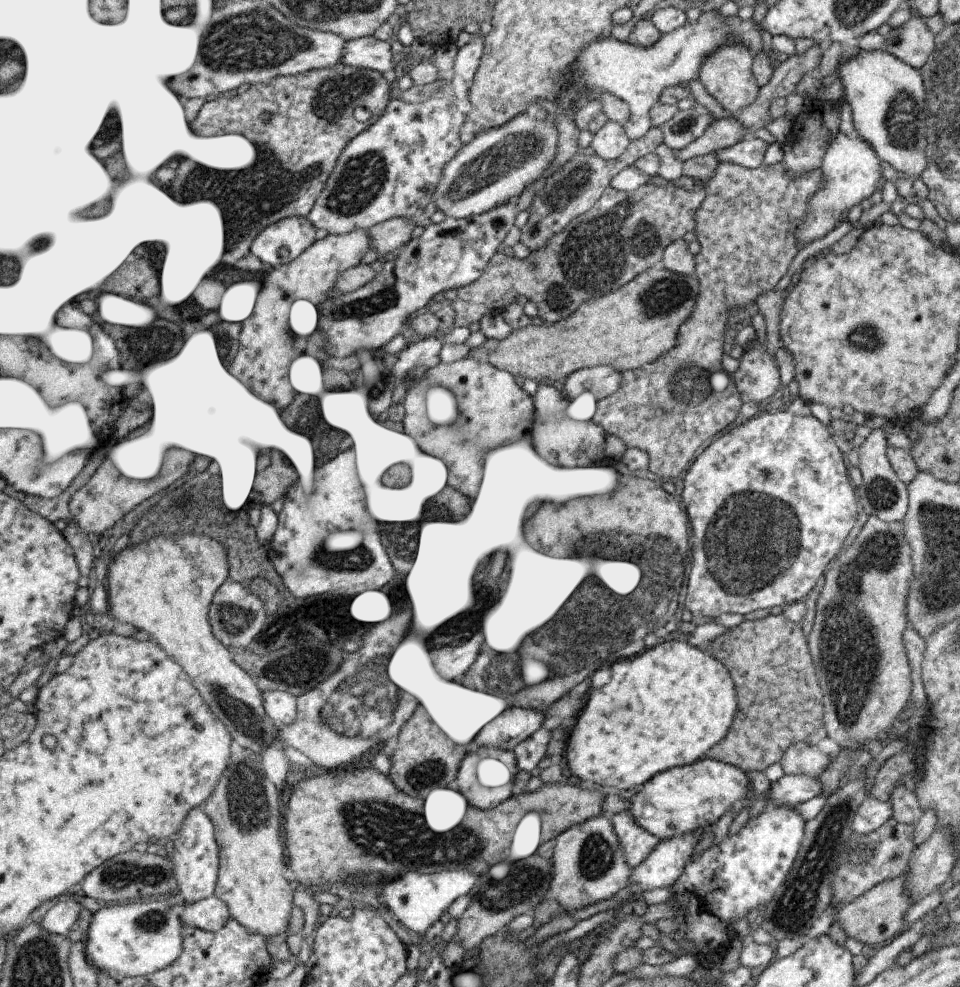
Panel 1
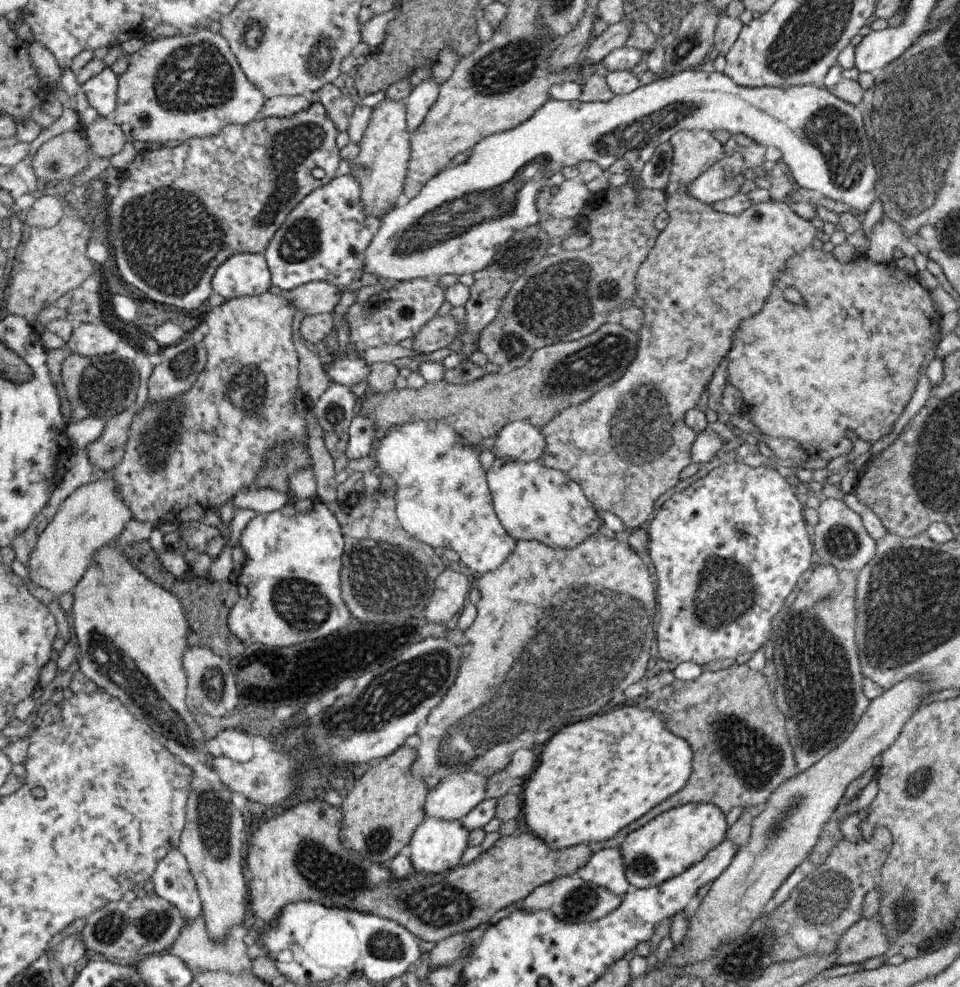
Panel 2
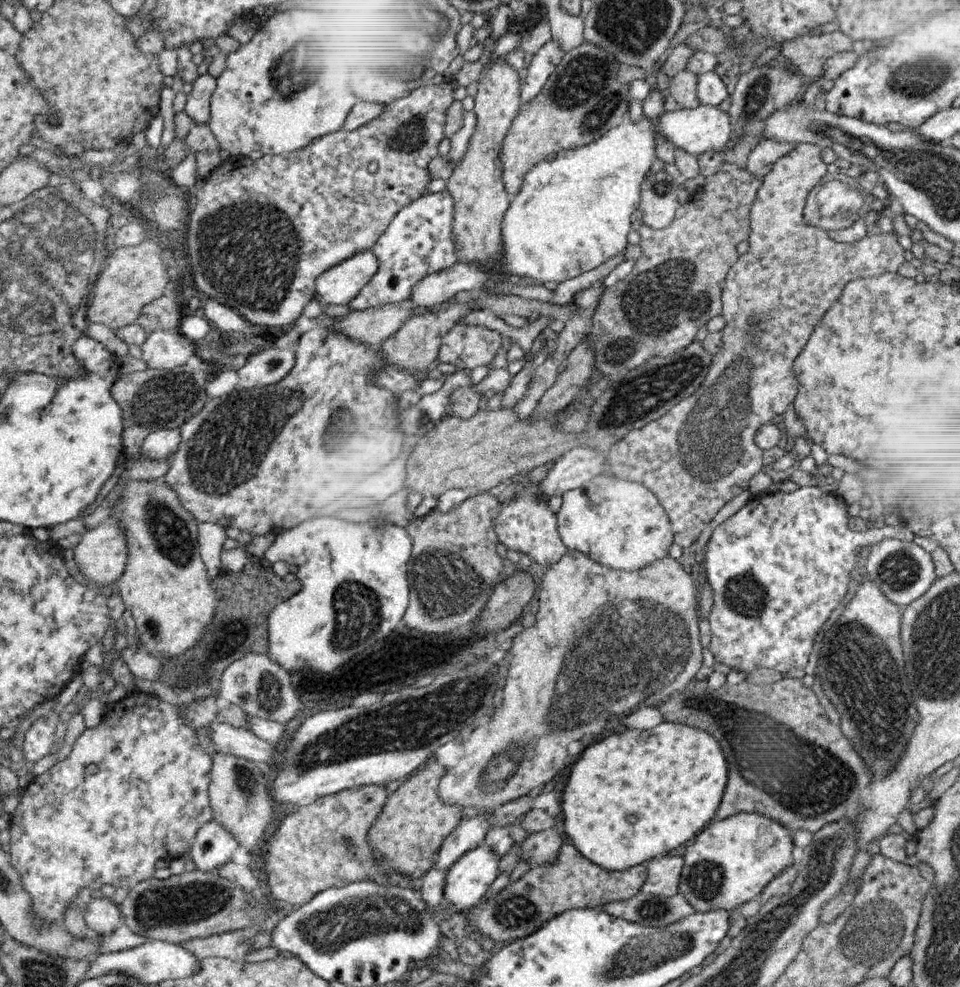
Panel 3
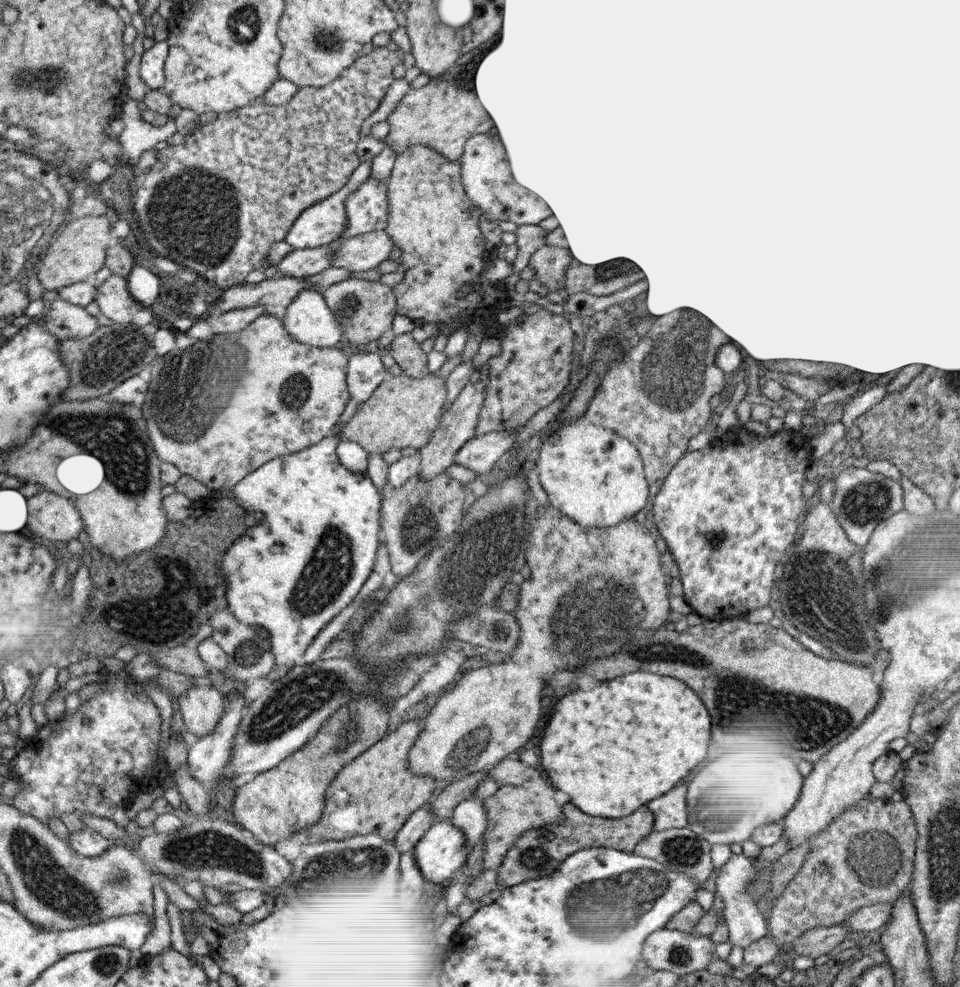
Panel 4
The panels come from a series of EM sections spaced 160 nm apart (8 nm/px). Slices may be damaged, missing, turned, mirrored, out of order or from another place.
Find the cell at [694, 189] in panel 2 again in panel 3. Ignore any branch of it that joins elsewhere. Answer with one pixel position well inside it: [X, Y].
[835, 202]

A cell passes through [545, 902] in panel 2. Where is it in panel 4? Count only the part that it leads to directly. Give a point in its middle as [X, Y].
[678, 849]

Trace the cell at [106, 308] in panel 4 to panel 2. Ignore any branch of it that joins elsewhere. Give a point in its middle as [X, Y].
[94, 340]

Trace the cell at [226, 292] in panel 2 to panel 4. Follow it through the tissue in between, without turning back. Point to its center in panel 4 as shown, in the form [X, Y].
[323, 225]

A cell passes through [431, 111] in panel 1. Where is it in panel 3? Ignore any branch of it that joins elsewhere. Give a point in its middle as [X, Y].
[420, 242]

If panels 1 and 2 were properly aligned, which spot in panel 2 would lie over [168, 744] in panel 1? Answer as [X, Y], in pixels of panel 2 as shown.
[147, 799]

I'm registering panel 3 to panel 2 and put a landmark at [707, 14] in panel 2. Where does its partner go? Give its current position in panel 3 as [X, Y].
[813, 30]

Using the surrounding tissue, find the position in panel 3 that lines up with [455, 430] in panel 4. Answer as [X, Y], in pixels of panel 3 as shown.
[484, 487]

